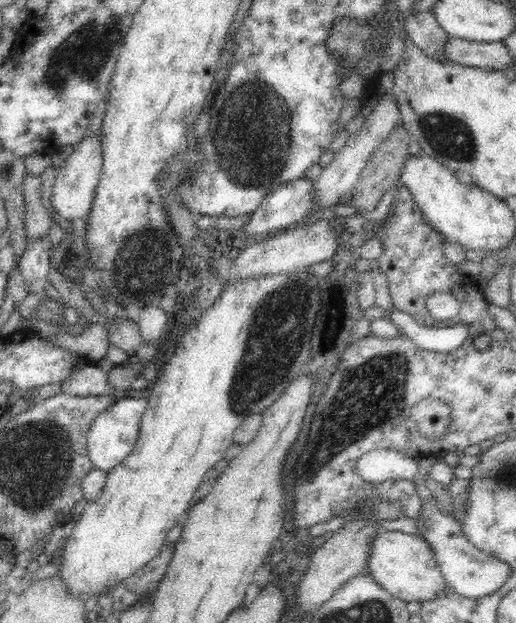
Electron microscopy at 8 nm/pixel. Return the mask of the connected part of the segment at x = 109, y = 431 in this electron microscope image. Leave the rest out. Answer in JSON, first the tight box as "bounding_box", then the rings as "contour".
{"bounding_box":[87,394,146,472],"contour":[[[120,394],[115,397],[114,403],[109,408],[105,408],[101,414],[95,416],[87,432],[87,454],[95,469],[108,472],[117,468],[123,457],[135,448],[141,418],[146,408],[146,398],[130,398]]]}

